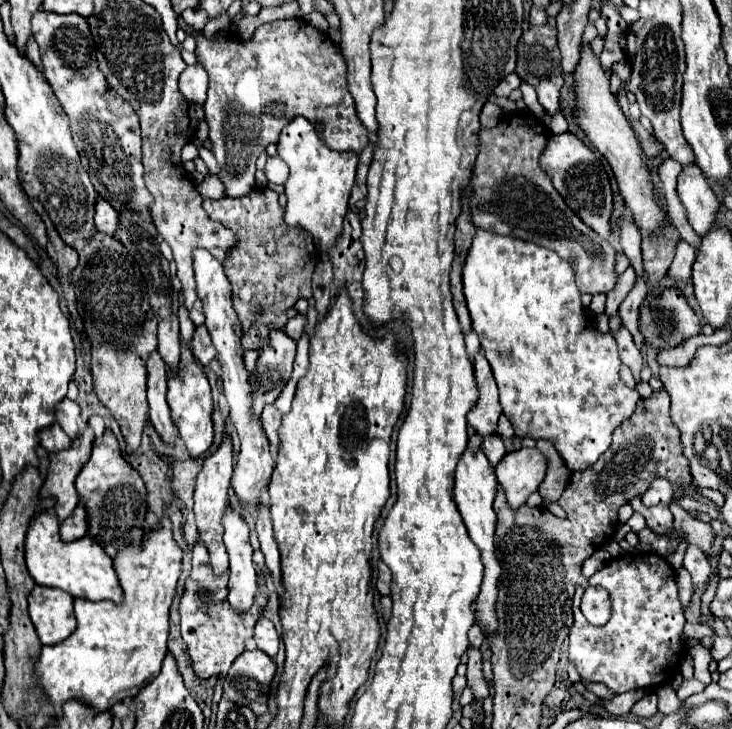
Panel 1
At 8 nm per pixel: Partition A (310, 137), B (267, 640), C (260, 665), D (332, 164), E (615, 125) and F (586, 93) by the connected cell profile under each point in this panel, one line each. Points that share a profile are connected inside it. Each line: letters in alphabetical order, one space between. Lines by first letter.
A D
B
C
E F

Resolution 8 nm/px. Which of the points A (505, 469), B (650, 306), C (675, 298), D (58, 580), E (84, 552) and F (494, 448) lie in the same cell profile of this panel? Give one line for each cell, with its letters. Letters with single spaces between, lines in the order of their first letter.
A
B C
D E
F

